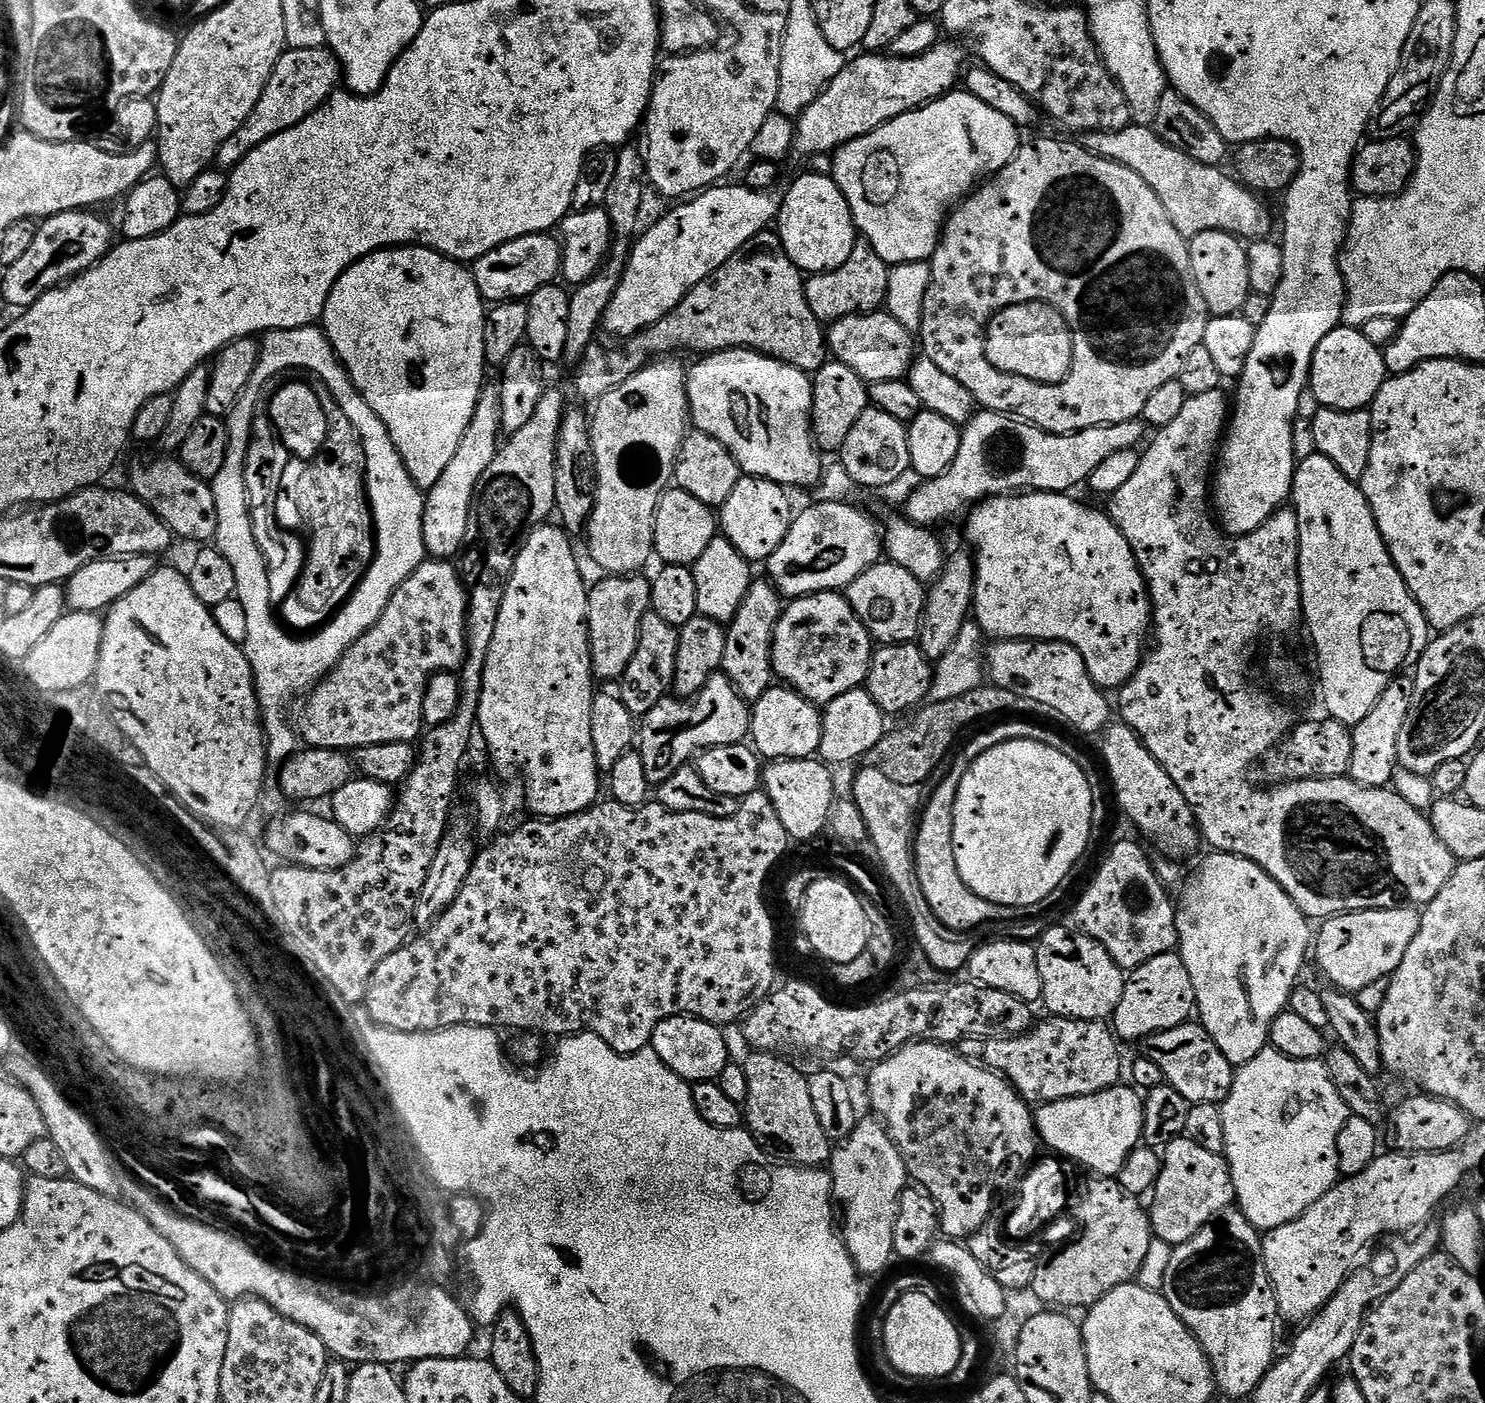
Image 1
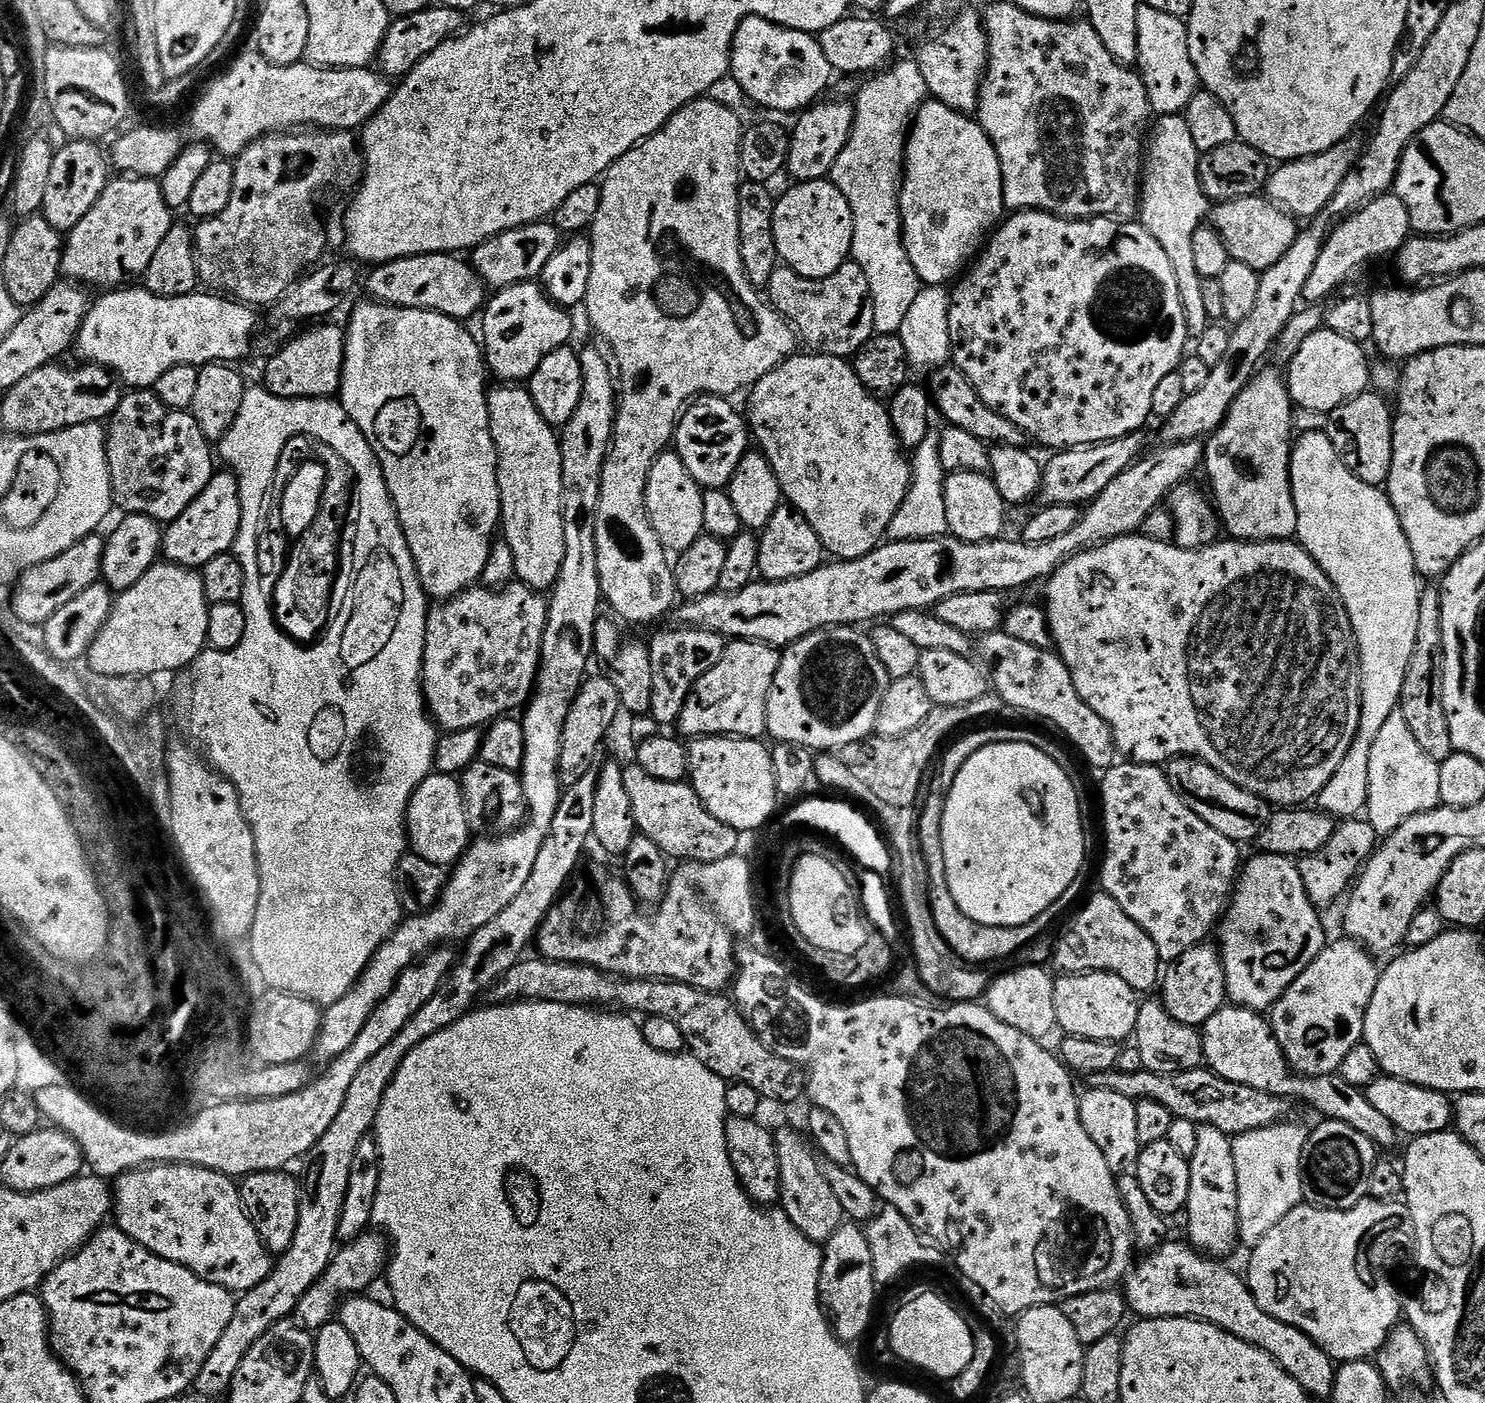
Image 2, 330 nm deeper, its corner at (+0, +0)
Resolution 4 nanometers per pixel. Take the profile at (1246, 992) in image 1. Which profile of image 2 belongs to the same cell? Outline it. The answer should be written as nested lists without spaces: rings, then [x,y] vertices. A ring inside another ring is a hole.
[[[1269,852],[1243,865],[1232,903],[1218,925],[1218,951],[1224,961],[1228,1000],[1233,1005],[1267,1013],[1326,946],[1321,913],[1307,896],[1301,865]]]

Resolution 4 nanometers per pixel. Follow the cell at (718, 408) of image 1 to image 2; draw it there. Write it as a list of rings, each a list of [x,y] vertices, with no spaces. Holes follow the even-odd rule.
[[[793,354],[752,385],[746,419],[750,436],[770,462],[783,499],[814,526],[825,553],[836,560],[857,560],[879,548],[898,506],[912,484],[912,465],[900,447],[885,401],[862,386],[855,367],[842,356]]]

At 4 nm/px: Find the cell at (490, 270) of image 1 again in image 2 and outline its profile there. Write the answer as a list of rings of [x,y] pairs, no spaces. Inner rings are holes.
[[[435,252],[434,254],[422,254],[421,256],[407,256],[391,260],[385,264],[373,267],[372,272],[367,273],[368,292],[373,301],[386,304],[400,304],[403,308],[421,308],[422,310],[434,310],[438,314],[453,316],[461,322],[468,322],[472,315],[479,313],[486,303],[486,285],[480,275],[475,272],[467,259],[457,258],[447,252]]]

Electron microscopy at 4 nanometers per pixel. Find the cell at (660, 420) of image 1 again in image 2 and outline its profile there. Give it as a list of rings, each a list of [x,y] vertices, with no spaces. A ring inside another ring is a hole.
[[[701,98],[699,100],[692,100],[682,110],[678,110],[674,113],[670,119],[666,122],[664,128],[660,128],[654,135],[648,140],[644,140],[639,148],[631,148],[626,154],[622,154],[622,158],[618,158],[618,162],[614,162],[609,166],[607,172],[602,177],[602,183],[600,184],[600,193],[602,194],[602,206],[598,206],[598,218],[594,218],[592,227],[590,229],[590,239],[592,241],[592,253],[594,254],[594,262],[590,266],[590,290],[586,294],[586,298],[583,302],[583,307],[588,308],[588,320],[592,323],[592,328],[605,340],[606,343],[612,347],[611,355],[614,357],[615,367],[618,369],[618,407],[616,409],[616,432],[612,435],[612,449],[608,451],[608,457],[604,463],[604,469],[602,470],[602,494],[598,498],[598,574],[600,575],[600,595],[608,604],[617,612],[615,615],[619,617],[621,621],[629,620],[632,624],[648,624],[651,620],[656,620],[659,616],[664,616],[668,611],[673,608],[678,600],[678,593],[676,591],[676,578],[674,575],[673,565],[670,563],[669,553],[662,546],[662,542],[658,538],[658,534],[654,534],[654,526],[650,522],[648,517],[648,511],[646,510],[646,482],[650,478],[650,466],[666,449],[673,443],[676,434],[676,422],[680,419],[680,413],[684,411],[686,405],[707,394],[710,396],[723,396],[725,398],[735,397],[735,392],[751,389],[752,385],[756,384],[765,376],[770,374],[770,370],[777,368],[782,361],[787,360],[789,356],[793,355],[797,351],[796,344],[798,345],[798,337],[791,324],[772,307],[771,303],[763,295],[758,293],[757,285],[750,282],[750,278],[746,274],[744,269],[744,263],[742,262],[742,250],[740,249],[740,235],[738,234],[738,190],[742,183],[742,173],[740,170],[740,143],[744,137],[744,129],[746,127],[745,121],[740,121],[740,116],[732,108],[727,108],[720,100],[712,100],[713,98]]]

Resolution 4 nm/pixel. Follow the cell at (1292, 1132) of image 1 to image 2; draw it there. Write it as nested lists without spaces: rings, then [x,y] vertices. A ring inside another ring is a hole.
[[[1293,1122],[1271,1124],[1268,1128],[1235,1137],[1234,1170],[1238,1170],[1238,1240],[1241,1245],[1255,1246],[1304,1200],[1302,1154],[1308,1132]]]

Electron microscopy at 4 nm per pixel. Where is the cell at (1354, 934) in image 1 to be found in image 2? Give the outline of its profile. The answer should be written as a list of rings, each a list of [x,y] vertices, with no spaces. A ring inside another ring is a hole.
[[[1341,938],[1329,943],[1314,958],[1310,966],[1284,992],[1284,996],[1270,1012],[1270,1023],[1273,1034],[1281,1044],[1285,1058],[1293,1072],[1301,1076],[1322,1076],[1339,1073],[1340,1067],[1350,1050],[1364,1038],[1364,1019],[1370,1006],[1370,998],[1374,998],[1374,990],[1380,981],[1381,969],[1376,968],[1373,953],[1363,944],[1354,940]]]

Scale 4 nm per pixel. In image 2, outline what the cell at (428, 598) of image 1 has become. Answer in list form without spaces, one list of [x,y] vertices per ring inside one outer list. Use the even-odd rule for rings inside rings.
[[[513,582],[498,589],[473,586],[429,607],[422,687],[426,711],[437,729],[444,732],[483,729],[493,720],[507,717],[515,713],[512,712],[515,708],[520,710],[527,705],[536,687],[548,621],[548,600],[540,596],[543,595],[537,589]]]

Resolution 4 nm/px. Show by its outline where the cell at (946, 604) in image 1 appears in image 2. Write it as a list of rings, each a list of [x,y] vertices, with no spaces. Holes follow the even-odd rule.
[[[1143,431],[1132,432],[1129,436],[1123,436],[1110,442],[1101,444],[1087,444],[1081,448],[1069,448],[1055,453],[1056,456],[1049,464],[1045,463],[1040,478],[1040,491],[1038,500],[1041,505],[1049,504],[1074,504],[1087,506],[1092,503],[1118,474],[1122,474],[1135,464],[1141,456],[1145,455]]]

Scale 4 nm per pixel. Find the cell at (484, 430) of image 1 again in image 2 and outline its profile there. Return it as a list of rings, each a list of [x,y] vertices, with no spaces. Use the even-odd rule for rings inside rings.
[[[539,283],[515,284],[501,288],[482,309],[484,316],[484,362],[493,377],[500,382],[527,382],[542,358],[554,350],[565,347],[572,336],[569,309],[560,307],[544,293]]]

